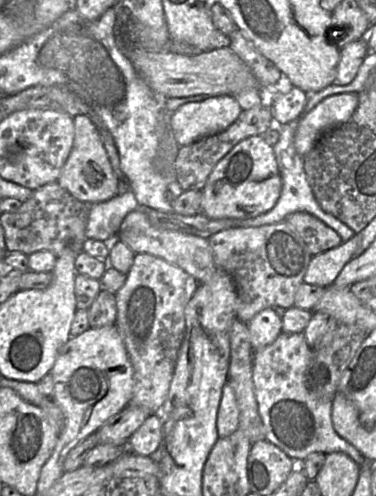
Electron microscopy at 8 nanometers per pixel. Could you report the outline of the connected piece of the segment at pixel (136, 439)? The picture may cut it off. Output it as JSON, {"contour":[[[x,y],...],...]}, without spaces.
{"contour":[[[151,414],[129,438],[126,450],[150,457],[160,446],[161,440],[160,418],[158,414]]]}

